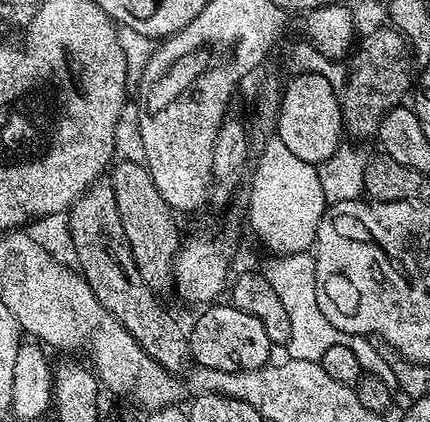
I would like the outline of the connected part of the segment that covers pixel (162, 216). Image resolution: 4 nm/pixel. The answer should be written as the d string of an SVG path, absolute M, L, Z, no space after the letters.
M140 160L119 161L112 166L107 180L115 191L119 219L123 219L123 231L127 231L139 275L143 275L155 291L168 290L173 276L173 260L183 244L183 233L177 230L177 221L173 218L176 217L175 210L165 202L163 195L159 195L159 187L155 187L149 170Z

